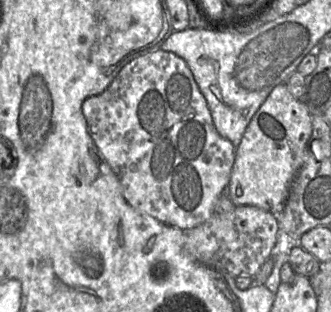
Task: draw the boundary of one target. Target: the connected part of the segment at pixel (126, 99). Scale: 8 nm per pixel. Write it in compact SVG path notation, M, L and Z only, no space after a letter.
M160 48L135 56L119 71L102 93L91 96L83 102L82 112L95 146L118 178L123 196L132 208L142 214L155 218L163 224L179 228L183 231L199 226L214 215L215 204L223 195L230 181L236 148L228 139L223 138L217 132L207 101L201 93L187 63L182 58Z

